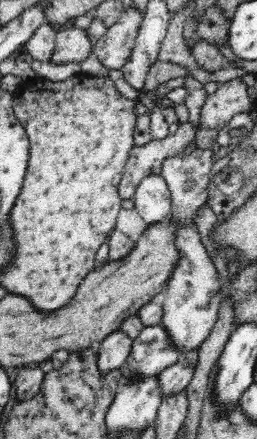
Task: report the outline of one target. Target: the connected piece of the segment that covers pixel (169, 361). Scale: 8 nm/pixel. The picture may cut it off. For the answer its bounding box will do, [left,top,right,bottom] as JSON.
[122,325,180,377]

